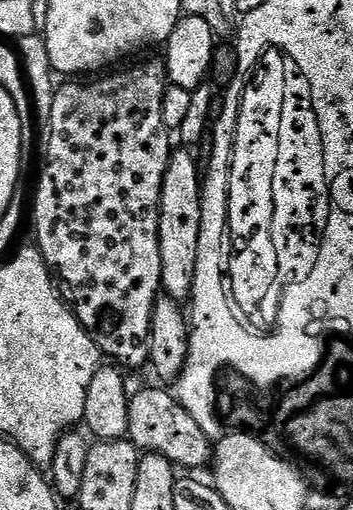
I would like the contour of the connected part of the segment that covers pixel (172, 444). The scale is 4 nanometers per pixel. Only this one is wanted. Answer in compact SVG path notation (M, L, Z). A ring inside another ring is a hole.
M145 388L142 392L134 391L130 395L127 439L142 453L167 458L181 470L201 468L205 463L208 465L215 456L215 444L210 433L205 432L203 426L199 426L199 422L195 422L195 418L187 414L176 395L165 388Z

